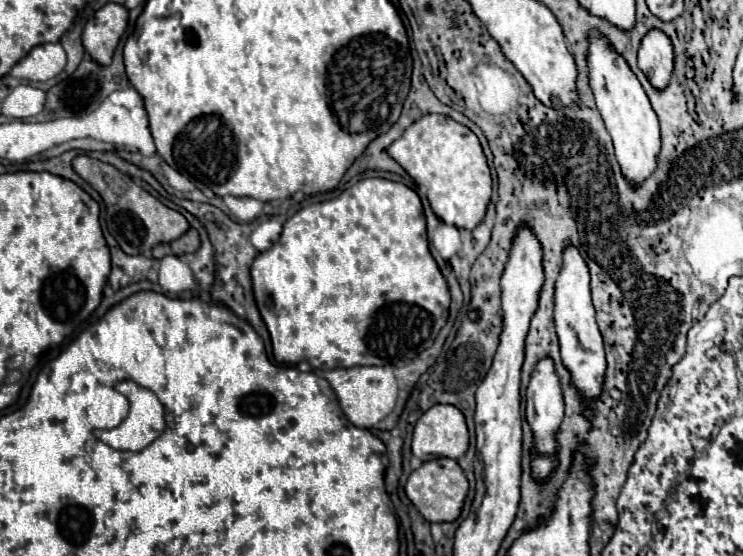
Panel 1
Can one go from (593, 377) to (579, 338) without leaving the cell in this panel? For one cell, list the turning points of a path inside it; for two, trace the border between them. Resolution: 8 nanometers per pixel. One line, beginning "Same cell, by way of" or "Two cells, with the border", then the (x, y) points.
Same cell, by way of (600, 354)

